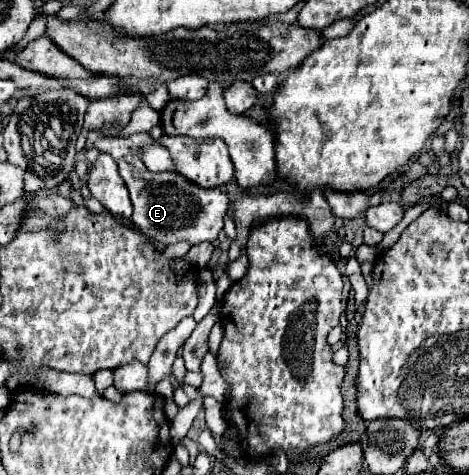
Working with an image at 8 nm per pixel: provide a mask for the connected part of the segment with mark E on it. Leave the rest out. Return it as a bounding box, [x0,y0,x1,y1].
[117,156,231,246]

